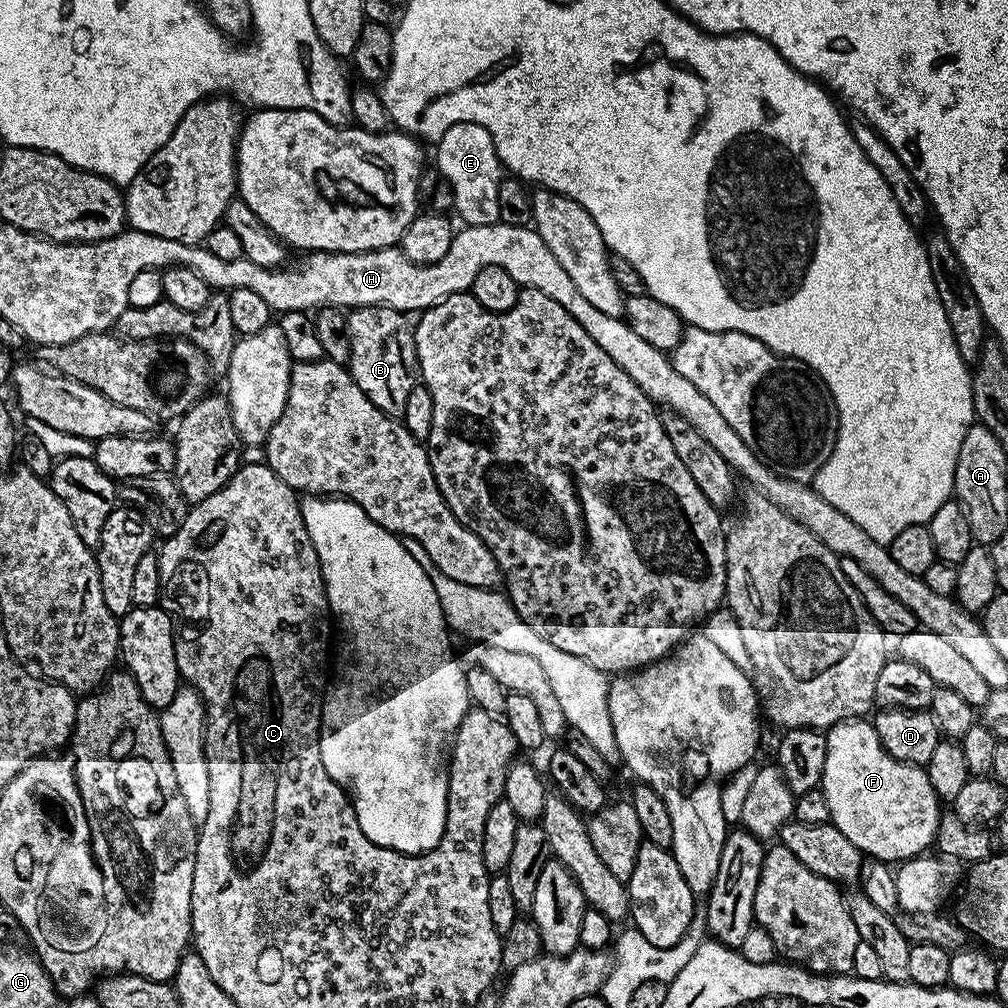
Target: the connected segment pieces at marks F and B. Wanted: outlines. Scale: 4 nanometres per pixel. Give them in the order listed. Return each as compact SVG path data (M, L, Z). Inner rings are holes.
M867 719L844 720L827 729L826 735L828 745L820 787L824 789L826 802L830 802L831 823L836 824L865 857L877 861L903 862L927 853L933 847L942 815L942 801L934 794L927 771L921 765L890 758Z
M353 308L347 313L348 337L350 338L350 358L346 365L354 382L378 406L378 410L393 418L403 417L406 402L410 399L410 390L418 383L416 367L416 343L412 340L413 329L407 324L405 313L393 308Z

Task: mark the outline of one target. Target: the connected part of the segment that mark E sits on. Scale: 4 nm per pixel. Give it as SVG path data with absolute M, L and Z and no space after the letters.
M458 122L454 126L450 126L450 130L446 130L446 134L442 134L440 140L435 141L434 148L436 148L436 164L434 164L434 168L435 171L444 175L446 182L450 182L450 190L454 194L452 207L455 215L460 215L464 219L463 223L468 226L473 224L486 226L487 224L500 223L498 186L502 179L502 165L496 156L494 142L490 138L488 131L474 122Z

